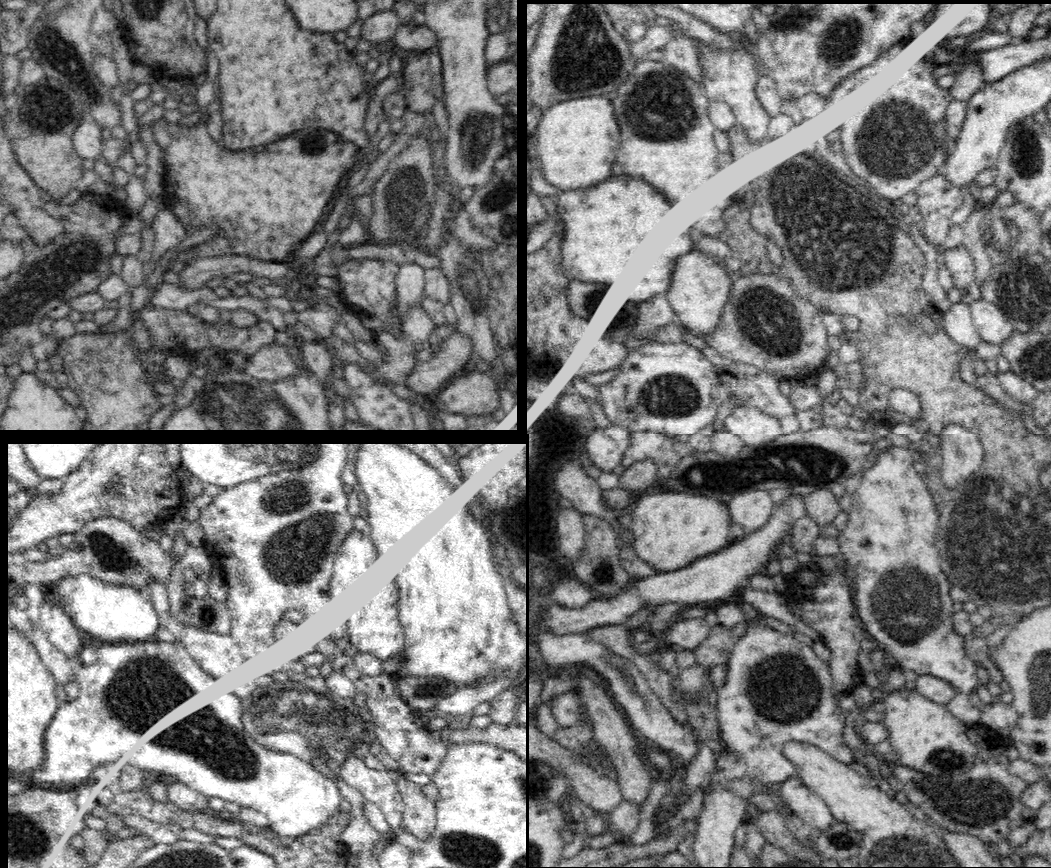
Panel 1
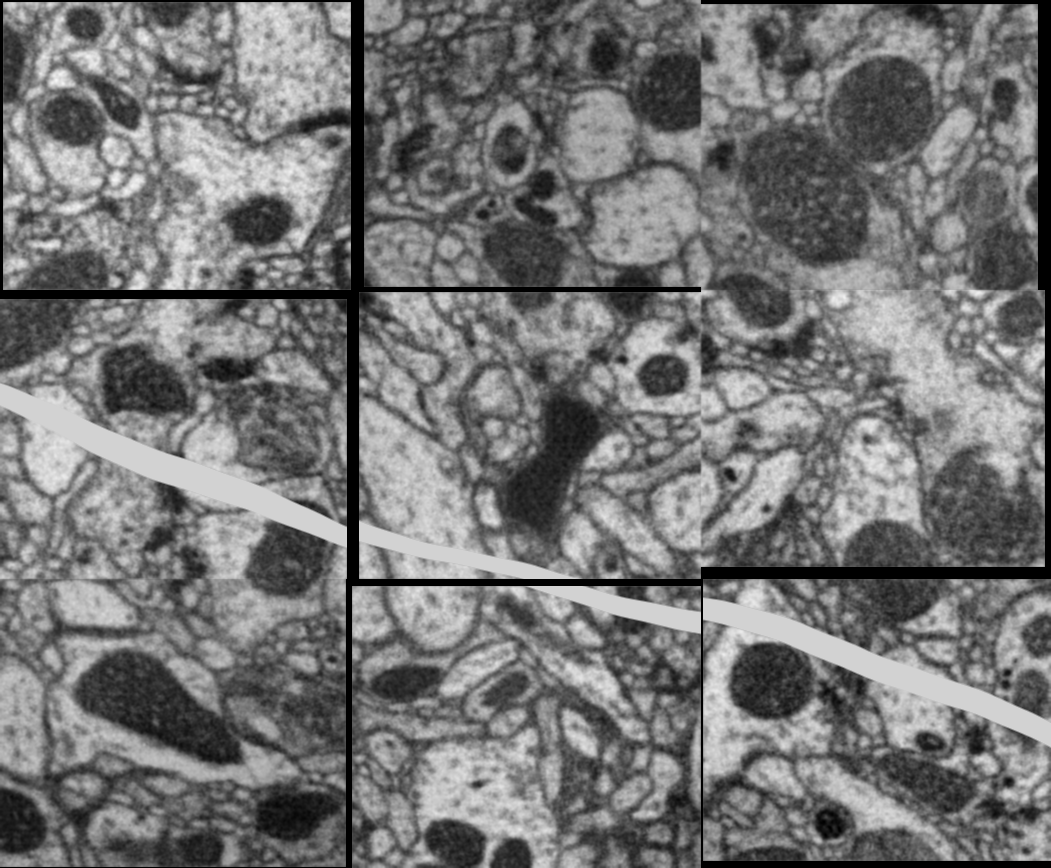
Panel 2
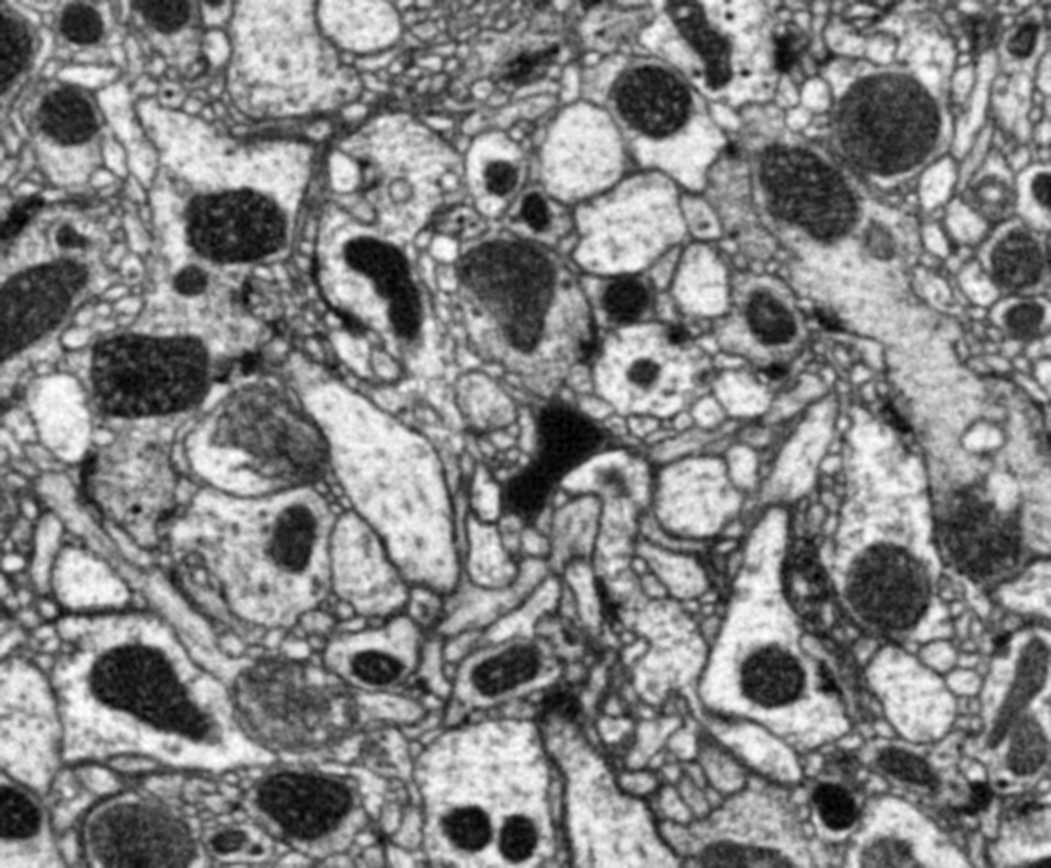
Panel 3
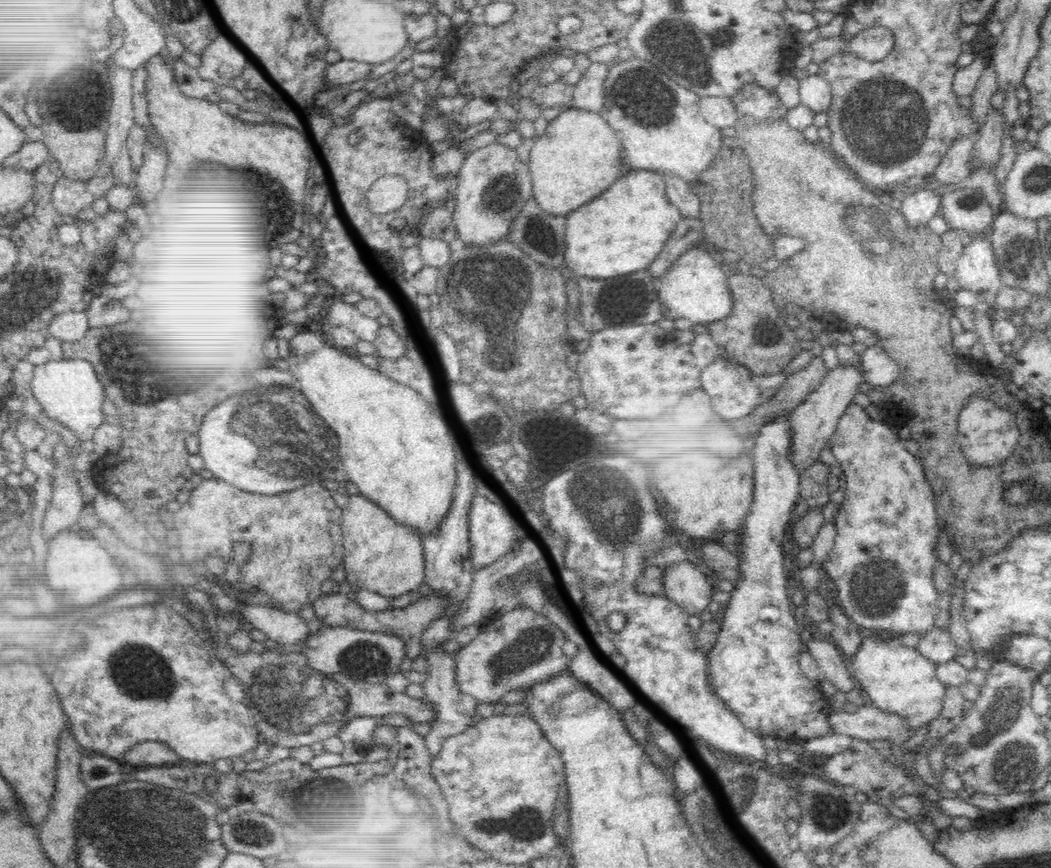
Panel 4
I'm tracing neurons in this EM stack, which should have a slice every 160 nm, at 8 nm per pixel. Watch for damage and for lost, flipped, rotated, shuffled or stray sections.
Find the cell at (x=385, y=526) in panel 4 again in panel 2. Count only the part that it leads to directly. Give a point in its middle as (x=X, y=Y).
(x=358, y=601)

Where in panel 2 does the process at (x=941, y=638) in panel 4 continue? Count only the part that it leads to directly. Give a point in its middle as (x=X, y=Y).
(x=944, y=651)

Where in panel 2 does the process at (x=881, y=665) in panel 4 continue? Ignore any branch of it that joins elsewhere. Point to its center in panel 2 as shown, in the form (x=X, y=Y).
(x=917, y=718)

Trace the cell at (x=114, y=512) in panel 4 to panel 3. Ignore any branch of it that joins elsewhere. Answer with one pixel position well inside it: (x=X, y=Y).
(x=128, y=547)

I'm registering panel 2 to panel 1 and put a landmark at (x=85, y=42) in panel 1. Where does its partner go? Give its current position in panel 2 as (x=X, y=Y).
(x=106, y=52)

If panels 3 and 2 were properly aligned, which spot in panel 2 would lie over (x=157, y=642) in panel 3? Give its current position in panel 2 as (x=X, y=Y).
(x=149, y=649)

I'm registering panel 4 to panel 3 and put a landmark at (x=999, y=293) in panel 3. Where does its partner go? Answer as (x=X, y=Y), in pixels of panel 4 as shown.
(x=997, y=294)

